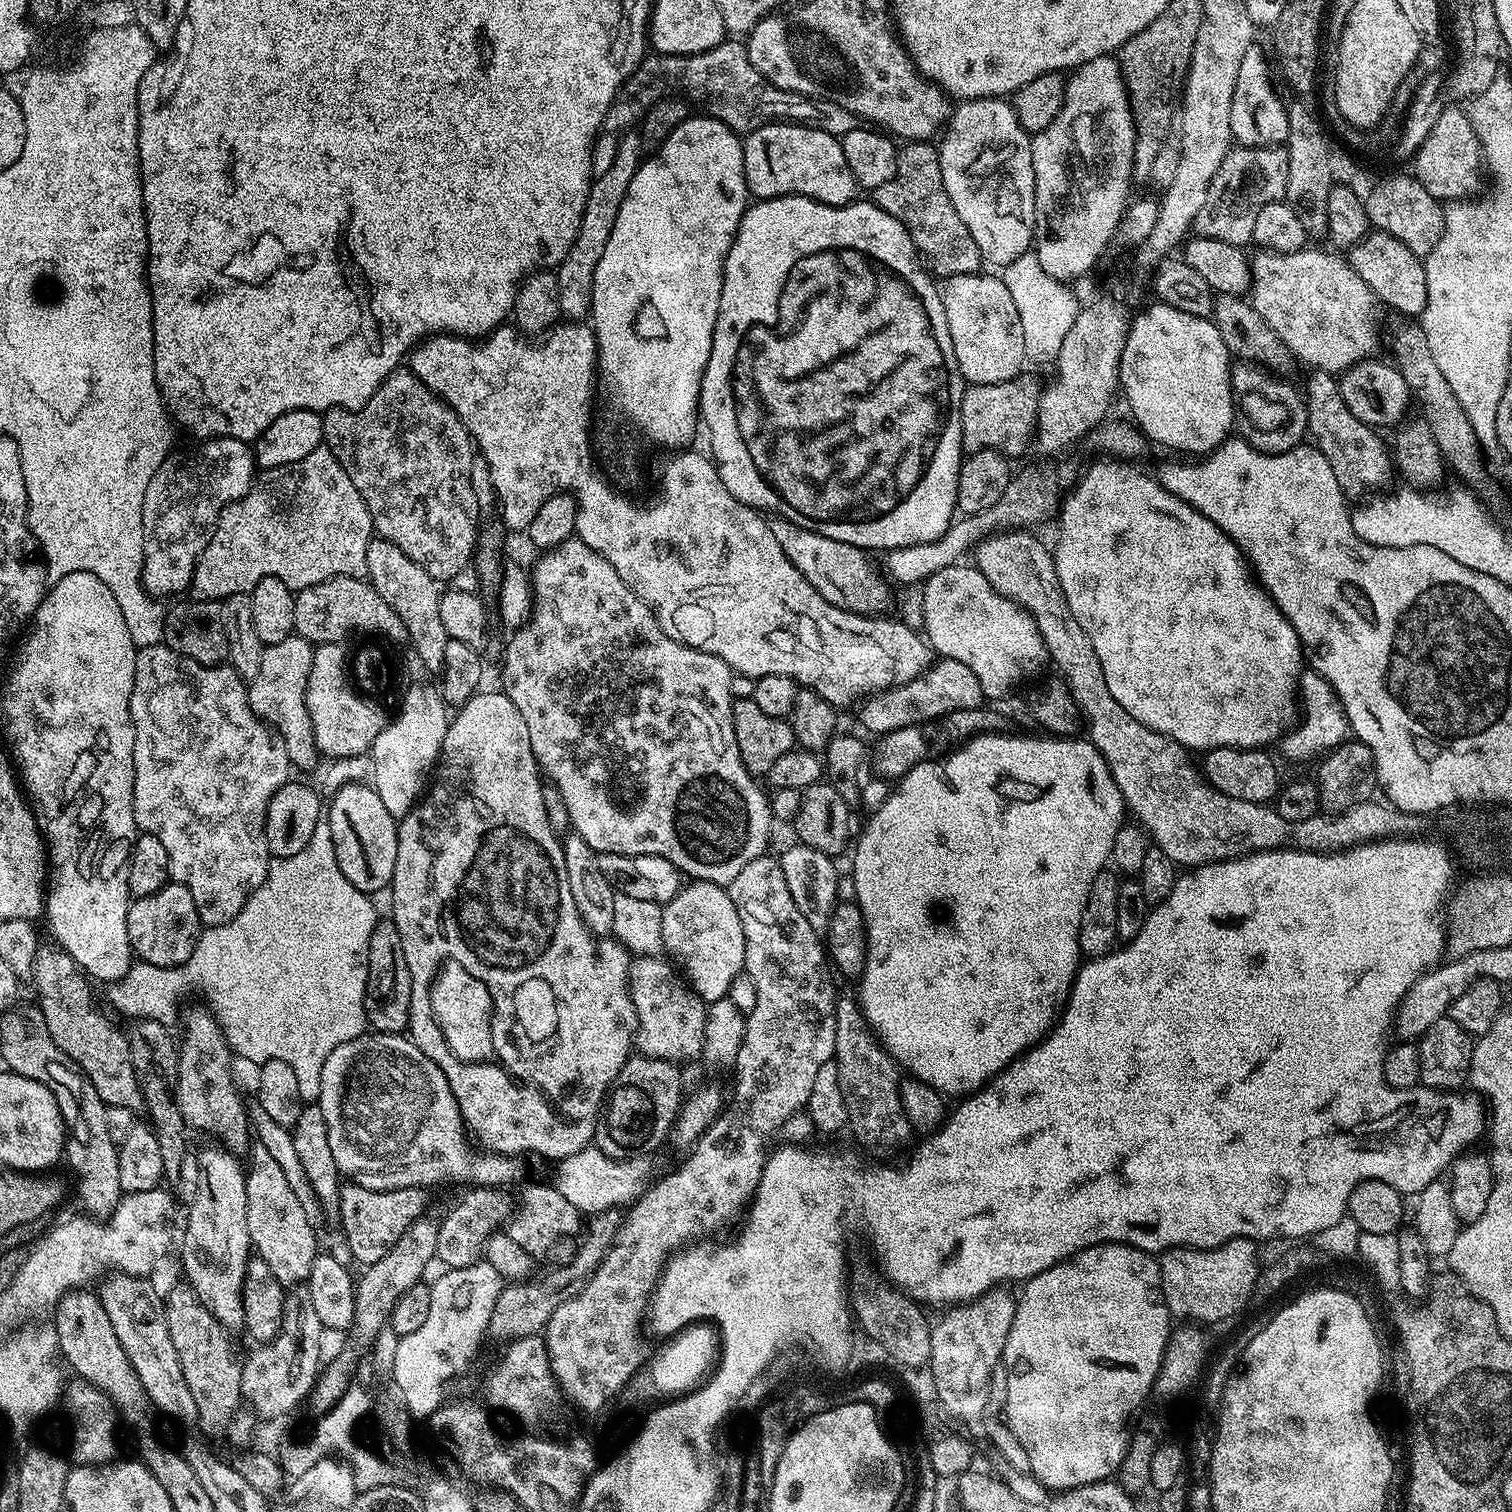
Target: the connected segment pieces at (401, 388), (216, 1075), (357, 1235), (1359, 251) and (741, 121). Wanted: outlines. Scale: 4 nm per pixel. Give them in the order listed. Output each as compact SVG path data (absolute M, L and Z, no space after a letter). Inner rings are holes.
M401 366L395 368L388 375L387 380L382 382L382 386L378 386L376 393L363 406L353 409L329 408L327 412L323 413L323 418L324 444L334 454L334 458L338 458L338 462L346 470L346 474L350 474L350 482L354 482L354 486L358 486L358 494L362 494L362 498L370 510L370 518L372 519L375 535L381 540L394 542L394 546L398 546L398 550L402 550L402 554L406 554L411 560L418 562L418 566L425 568L438 582L445 582L444 580L452 582L457 575L465 571L473 563L474 553L478 548L475 524L476 519L480 516L479 511L481 509L478 507L474 490L471 486L471 462L474 455L474 441L469 436L468 431L464 429L464 424L458 418L458 414L448 404L445 404L439 396L435 396L413 374L411 367Z
M207 1007L192 1008L184 1016L184 1033L178 1036L177 1072L174 1079L175 1098L178 1110L181 1111L187 1127L200 1132L209 1132L223 1147L240 1158L249 1151L254 1140L254 1132L250 1127L248 1110L245 1101L240 1101L240 1092L232 1081L232 1060L234 1053L228 1047L226 1038L220 1029L220 1023Z
M351 1182L340 1185L338 1215L344 1227L342 1238L348 1243L353 1261L360 1266L378 1262L385 1248L390 1247L419 1216L425 1215L428 1204L427 1191L424 1188L399 1188L389 1192L375 1192Z
M1379 230L1369 231L1353 248L1347 249L1346 259L1349 266L1366 282L1373 296L1381 305L1401 312L1401 317L1418 318L1426 306L1426 274L1424 262L1398 238Z
M725 38L709 52L700 52L697 56L645 55L634 74L626 78L610 110L606 110L603 131L620 134L631 129L648 108L656 104L661 94L676 90L672 88L681 88L685 92L681 93L693 105L701 104L704 107L701 109L707 115L718 118L738 134L751 132L761 122L795 122L820 128L837 138L843 138L852 128L857 127L857 117L851 116L834 102L814 100L811 96L774 86L765 76L758 74L758 70L754 70L747 47L736 40L739 39Z

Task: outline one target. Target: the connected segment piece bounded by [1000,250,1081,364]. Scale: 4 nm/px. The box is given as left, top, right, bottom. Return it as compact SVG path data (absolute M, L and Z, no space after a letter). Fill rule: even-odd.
M1032 250L1005 265L1000 277L1014 301L1014 306L1018 309L1019 322L1022 323L1025 359L1029 363L1053 363L1062 348L1067 331L1080 312L1080 302L1063 281L1051 278L1050 274L1042 269L1042 264L1038 262L1035 251Z

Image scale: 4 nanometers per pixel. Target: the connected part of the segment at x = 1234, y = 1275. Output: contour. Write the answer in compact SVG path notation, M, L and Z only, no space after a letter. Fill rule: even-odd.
M1239 1236L1220 1248L1168 1248L1159 1253L1160 1281L1169 1313L1177 1321L1205 1326L1228 1320L1235 1312L1249 1306L1262 1269L1260 1252L1256 1248L1259 1248L1257 1241ZM1243 1276L1244 1284L1232 1284Z

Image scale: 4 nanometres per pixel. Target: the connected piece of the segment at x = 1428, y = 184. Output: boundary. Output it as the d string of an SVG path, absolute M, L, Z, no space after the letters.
M1443 105L1440 116L1412 157L1412 174L1432 197L1455 202L1475 195L1484 175L1483 152L1469 113L1458 106Z

